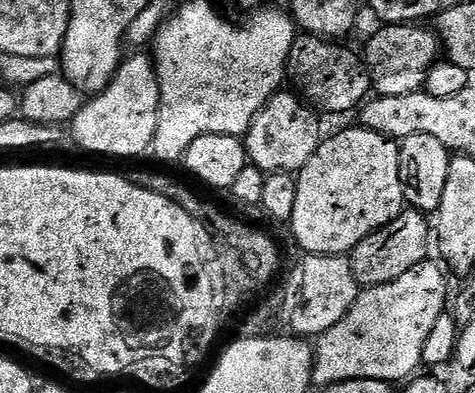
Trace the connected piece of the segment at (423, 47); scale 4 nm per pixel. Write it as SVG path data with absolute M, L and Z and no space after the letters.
M387 23L367 42L362 57L371 89L378 95L400 96L423 89L425 76L440 54L439 37L433 29L413 23Z

